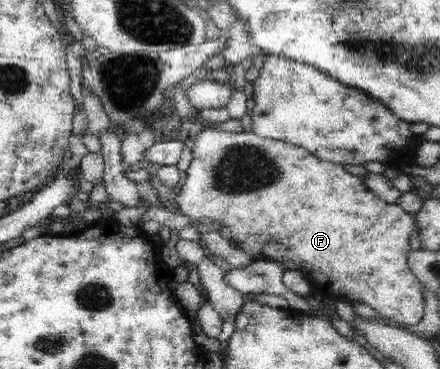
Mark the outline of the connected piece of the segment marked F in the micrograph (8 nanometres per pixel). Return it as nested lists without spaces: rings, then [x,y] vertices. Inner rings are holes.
[[[198,127],[194,129],[189,140],[189,146],[192,151],[192,160],[184,173],[183,183],[180,185],[179,192],[174,196],[174,205],[178,208],[178,213],[189,218],[190,224],[198,225],[202,230],[209,231],[208,225],[213,225],[212,232],[218,233],[220,237],[226,239],[238,249],[242,249],[252,262],[258,259],[268,259],[278,263],[283,271],[296,270],[304,274],[304,278],[309,281],[311,286],[317,288],[317,294],[322,298],[329,298],[332,302],[342,300],[350,304],[362,303],[377,312],[376,318],[383,324],[392,325],[405,330],[408,326],[416,326],[424,316],[424,297],[423,288],[420,281],[414,276],[414,273],[408,266],[408,255],[412,252],[410,248],[410,235],[415,229],[415,219],[413,215],[407,214],[400,206],[387,204],[368,188],[362,178],[348,173],[342,165],[332,164],[328,161],[322,161],[318,157],[308,153],[300,147],[289,145],[288,143],[272,140],[269,138],[260,138],[253,131],[231,132],[207,127]],[[292,262],[296,269],[291,269],[286,264]]]

